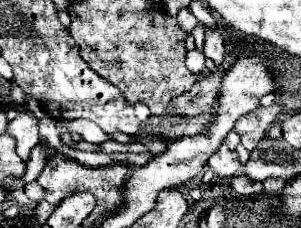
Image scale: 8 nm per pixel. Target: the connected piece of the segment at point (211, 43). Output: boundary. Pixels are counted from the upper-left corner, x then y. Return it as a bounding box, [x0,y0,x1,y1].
[203,26,225,64]

